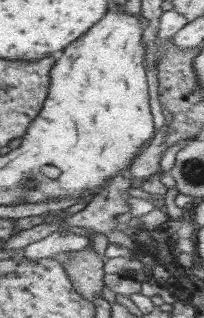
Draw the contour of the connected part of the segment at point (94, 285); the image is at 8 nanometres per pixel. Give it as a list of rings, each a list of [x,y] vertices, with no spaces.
[[[87,247],[78,251],[70,251],[70,257],[61,265],[80,297],[92,302],[103,289],[103,263],[104,260]]]

